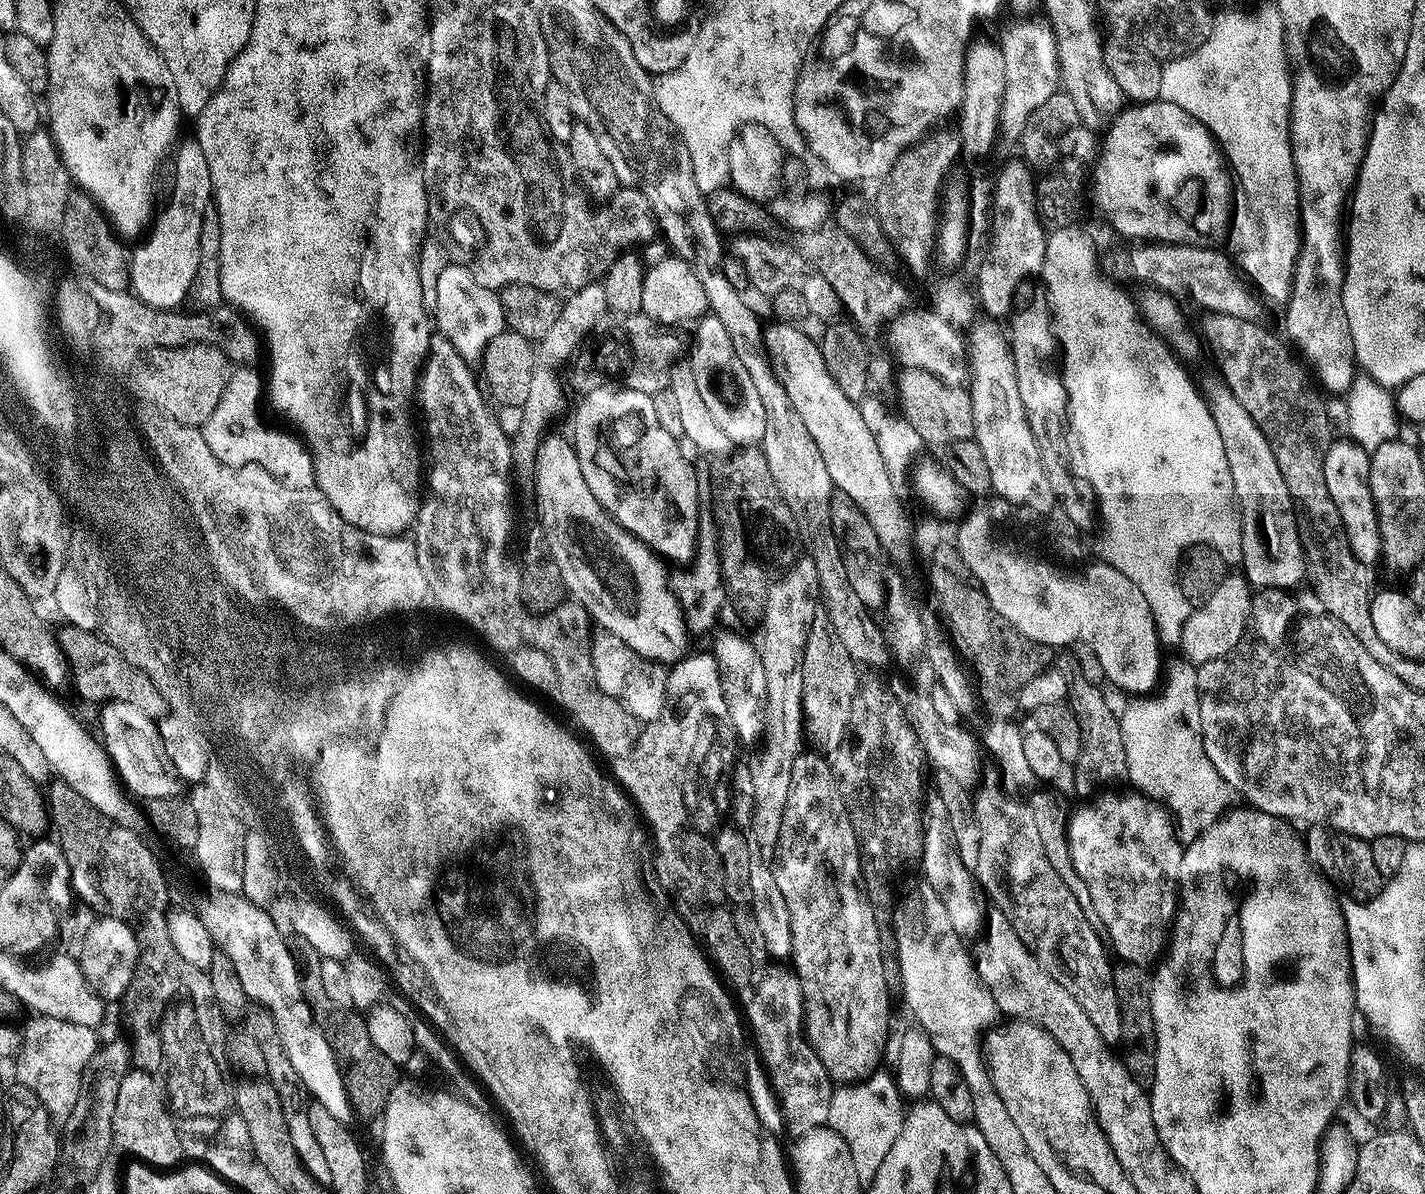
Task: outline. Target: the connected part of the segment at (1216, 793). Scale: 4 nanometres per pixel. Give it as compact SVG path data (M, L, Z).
M1177 658L1162 676L1160 696L1136 698L1119 713L1127 775L1141 796L1164 805L1174 817L1181 841L1191 842L1233 807L1234 793L1206 758L1202 742L1202 718L1198 714L1197 665Z

